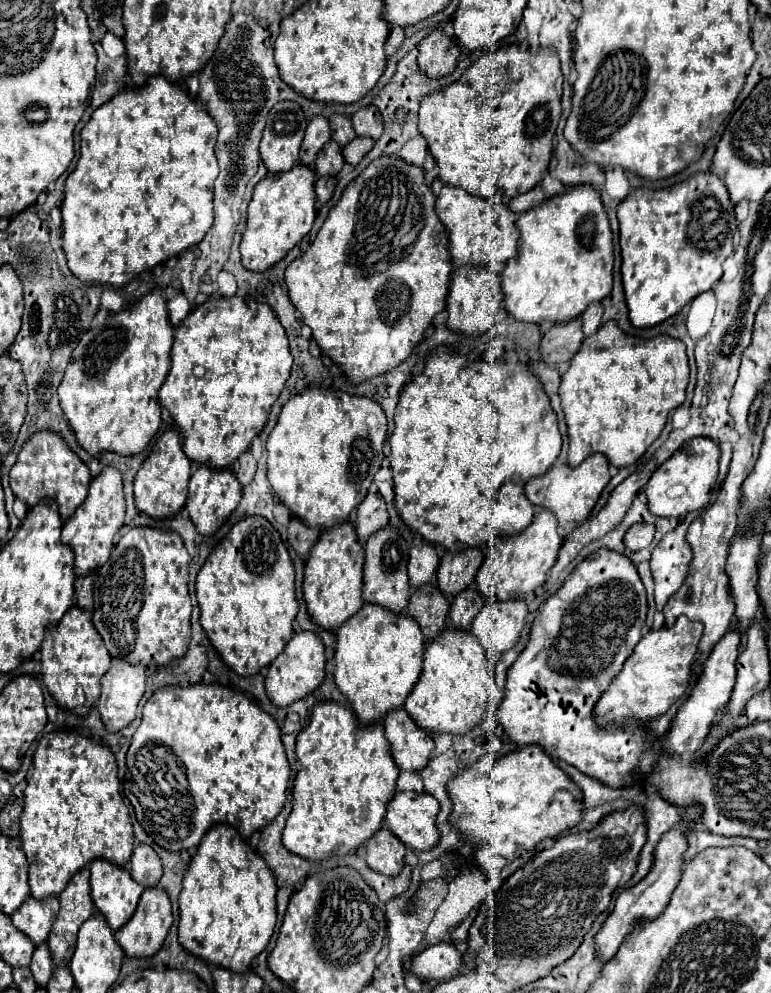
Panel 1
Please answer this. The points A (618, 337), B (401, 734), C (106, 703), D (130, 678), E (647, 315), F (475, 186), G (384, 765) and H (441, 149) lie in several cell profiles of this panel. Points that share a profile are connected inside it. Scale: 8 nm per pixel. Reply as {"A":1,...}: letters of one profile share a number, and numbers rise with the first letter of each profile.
{"A":1,"B":2,"C":3,"D":3,"E":4,"F":5,"G":6,"H":5}

